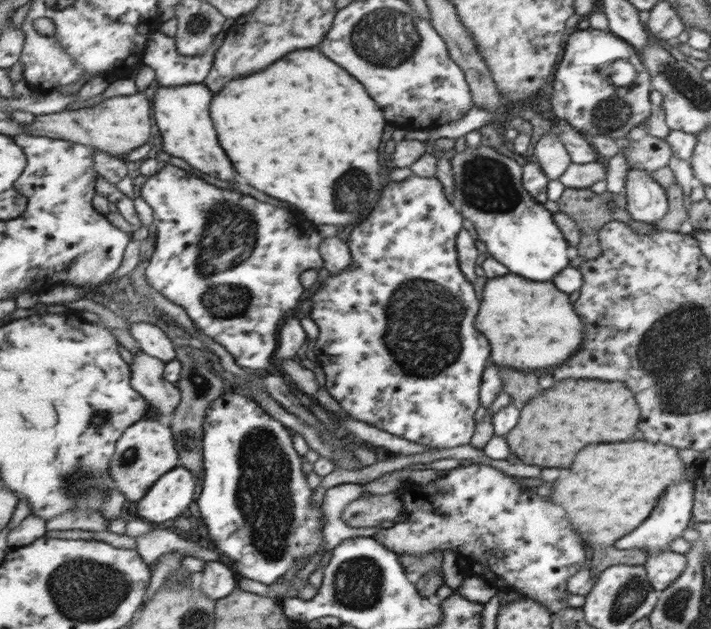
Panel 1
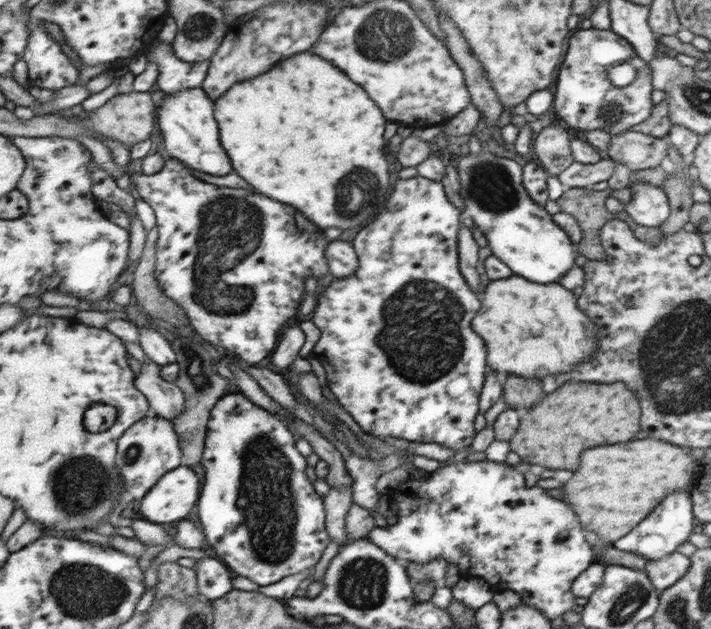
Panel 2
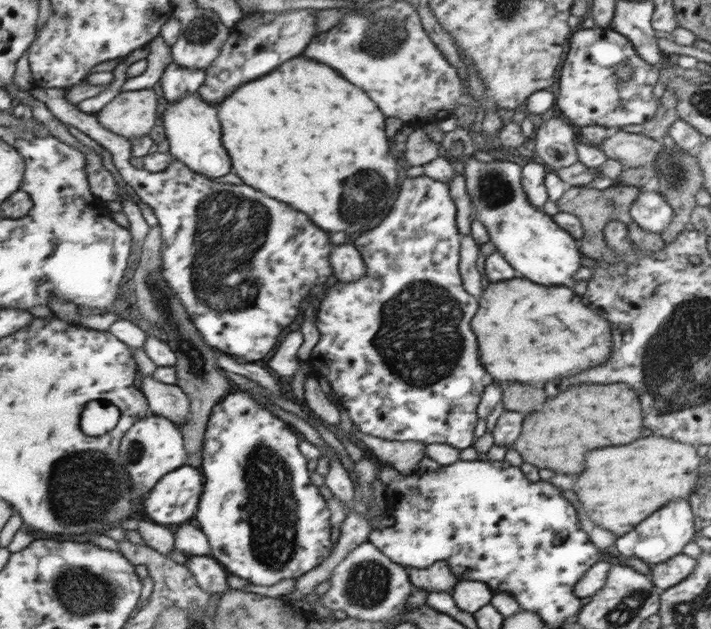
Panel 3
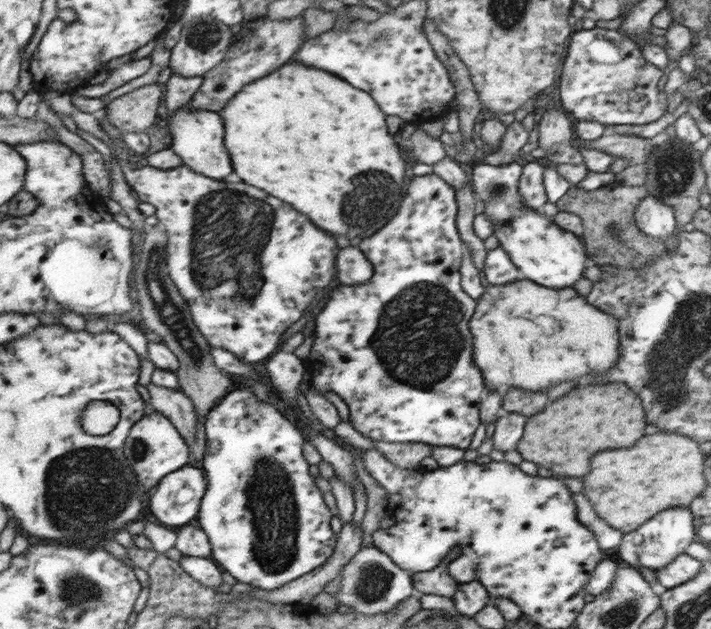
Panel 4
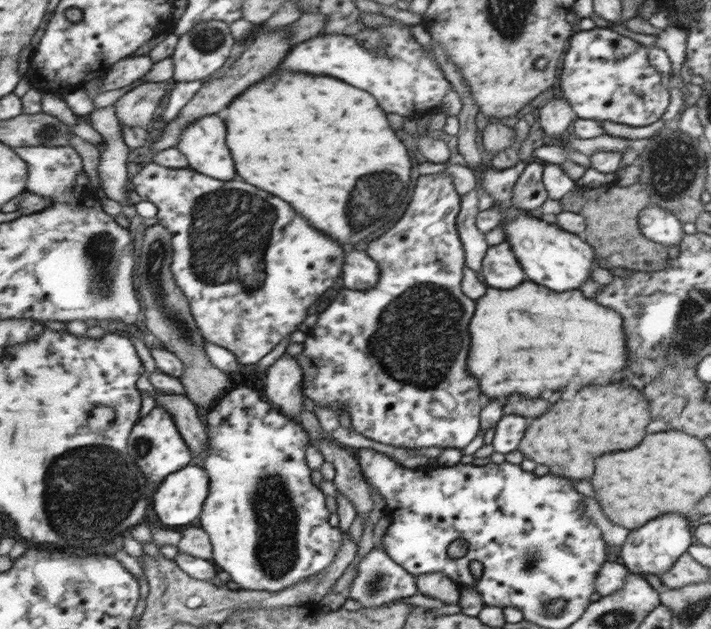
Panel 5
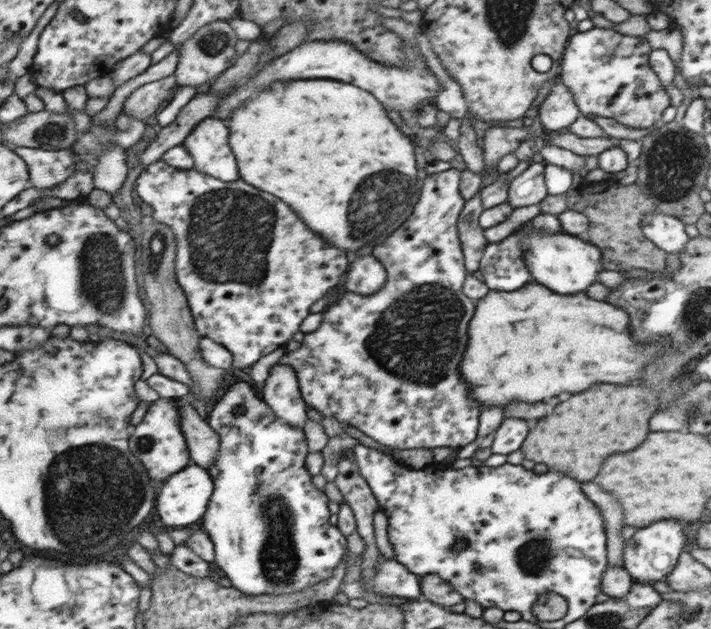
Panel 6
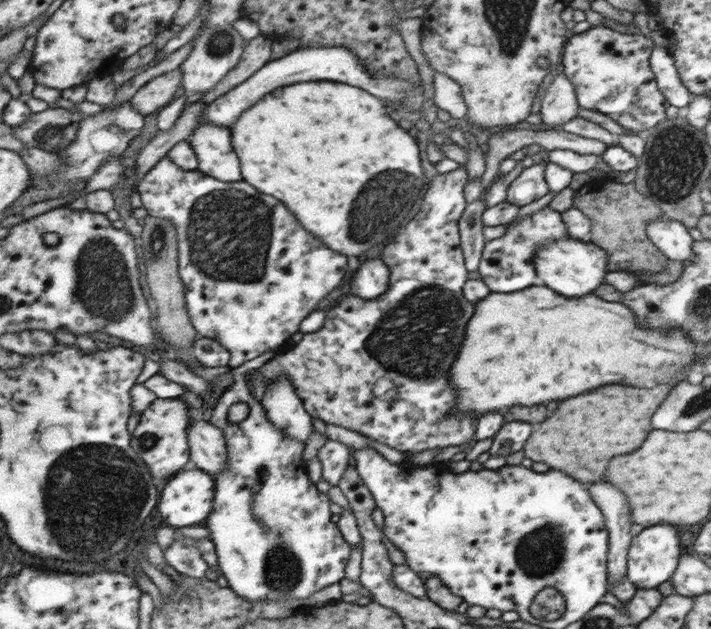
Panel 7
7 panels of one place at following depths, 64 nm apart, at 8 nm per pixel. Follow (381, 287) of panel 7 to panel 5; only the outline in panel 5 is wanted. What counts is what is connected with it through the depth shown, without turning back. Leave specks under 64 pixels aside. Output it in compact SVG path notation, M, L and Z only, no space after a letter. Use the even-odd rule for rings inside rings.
M349 250L345 265L341 266L341 284L351 290L367 290L377 284L377 263L361 250Z

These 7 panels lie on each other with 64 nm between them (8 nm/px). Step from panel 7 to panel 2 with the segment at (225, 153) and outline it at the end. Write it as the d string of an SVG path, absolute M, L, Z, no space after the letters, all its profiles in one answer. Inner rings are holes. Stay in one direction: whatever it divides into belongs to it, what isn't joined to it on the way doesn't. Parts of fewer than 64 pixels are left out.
M201 88L165 93L157 112L157 120L170 158L179 159L188 168L211 176L225 176L231 172L229 158L219 146L217 122L213 119L213 102Z

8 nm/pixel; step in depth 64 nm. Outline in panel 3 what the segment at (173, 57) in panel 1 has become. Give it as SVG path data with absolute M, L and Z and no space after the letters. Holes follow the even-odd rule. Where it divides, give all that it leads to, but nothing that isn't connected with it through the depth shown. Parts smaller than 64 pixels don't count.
M171 57L159 81L164 98L168 103L175 104L181 98L196 92L197 88L201 86L203 79L203 69L185 68L185 66L177 64Z

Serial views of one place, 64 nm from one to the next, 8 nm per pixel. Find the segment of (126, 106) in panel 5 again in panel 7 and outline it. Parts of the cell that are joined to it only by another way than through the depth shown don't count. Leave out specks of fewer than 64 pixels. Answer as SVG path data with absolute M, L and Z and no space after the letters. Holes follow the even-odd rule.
M179 67L153 78L143 88L133 93L131 103L135 105L135 109L139 109L149 118L149 114L155 112L157 108L163 108L163 104L167 106L173 102L181 88L184 88L183 69Z

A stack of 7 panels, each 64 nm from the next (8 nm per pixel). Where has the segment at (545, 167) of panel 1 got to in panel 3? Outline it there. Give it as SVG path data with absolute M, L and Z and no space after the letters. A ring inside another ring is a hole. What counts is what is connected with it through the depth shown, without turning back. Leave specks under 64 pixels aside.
M563 116L551 117L540 123L533 136L535 137L534 151L544 166L552 172L556 172L561 167L566 167L577 162L577 153L575 153L575 139L573 136L573 128L571 124L563 118Z

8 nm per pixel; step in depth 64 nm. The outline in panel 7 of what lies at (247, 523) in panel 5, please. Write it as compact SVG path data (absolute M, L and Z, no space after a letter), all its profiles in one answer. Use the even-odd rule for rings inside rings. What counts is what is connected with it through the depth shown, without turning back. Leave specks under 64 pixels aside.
M271 349L234 369L230 373L234 382L217 400L213 414L208 422L224 431L225 445L227 445L226 470L216 475L214 480L213 502L211 512L205 518L203 525L209 529L209 538L214 544L216 561L223 578L235 594L241 596L245 602L293 602L308 598L317 590L339 582L345 576L345 564L349 558L351 548L343 540L339 529L331 524L331 512L327 508L329 500L325 493L317 492L315 486L307 480L305 468L301 462L301 442L287 438L281 430L277 430L269 418L265 418L263 407L252 396L252 389L244 376L249 371L259 369L266 361L278 353L278 349ZM232 404L247 405L249 414L238 423L228 423L227 411Z

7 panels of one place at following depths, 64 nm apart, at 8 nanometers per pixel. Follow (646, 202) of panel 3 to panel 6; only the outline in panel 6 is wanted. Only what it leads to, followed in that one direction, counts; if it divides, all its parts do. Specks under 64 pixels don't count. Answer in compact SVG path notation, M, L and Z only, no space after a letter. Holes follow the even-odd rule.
M657 210L649 212L643 220L643 233L649 242L664 250L666 254L679 254L687 242L684 222Z

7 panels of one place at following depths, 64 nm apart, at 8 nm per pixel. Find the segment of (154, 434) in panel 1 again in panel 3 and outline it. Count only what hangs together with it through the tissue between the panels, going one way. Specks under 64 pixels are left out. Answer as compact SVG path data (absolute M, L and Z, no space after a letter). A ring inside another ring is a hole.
M150 413L137 421L125 434L120 446L121 461L130 473L133 490L143 497L161 482L165 476L186 465L184 434L171 419Z

